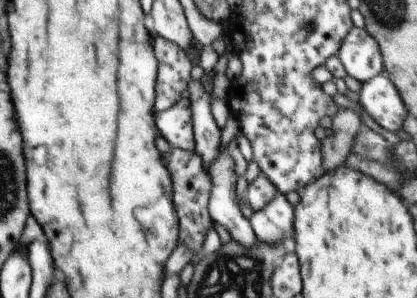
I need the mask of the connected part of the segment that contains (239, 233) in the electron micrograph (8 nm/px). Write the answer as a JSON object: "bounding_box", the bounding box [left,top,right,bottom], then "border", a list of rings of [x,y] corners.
{"bounding_box":[208,147,257,248],"border":[[[221,147],[215,161],[209,166],[208,174],[213,184],[208,205],[211,220],[214,224],[222,224],[232,241],[244,248],[252,247],[257,236],[251,222],[240,211],[236,192],[238,176],[227,149]]]}

